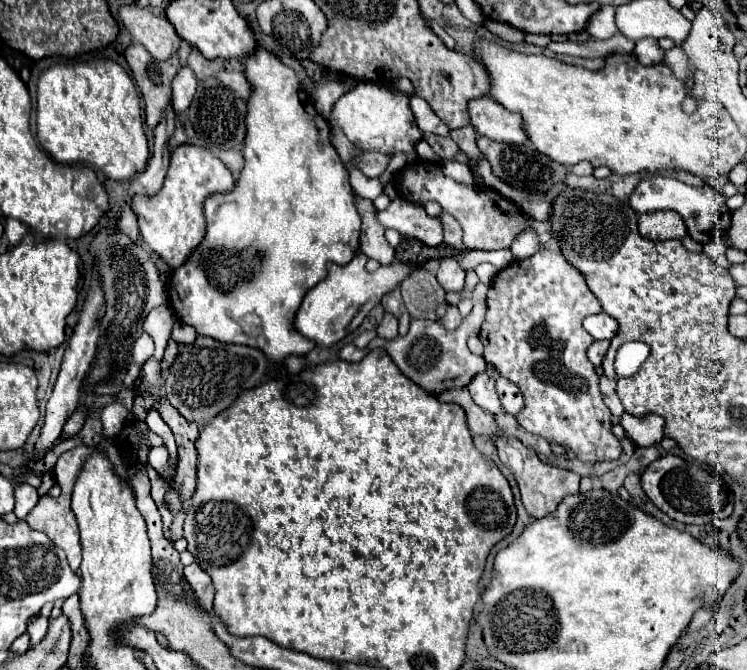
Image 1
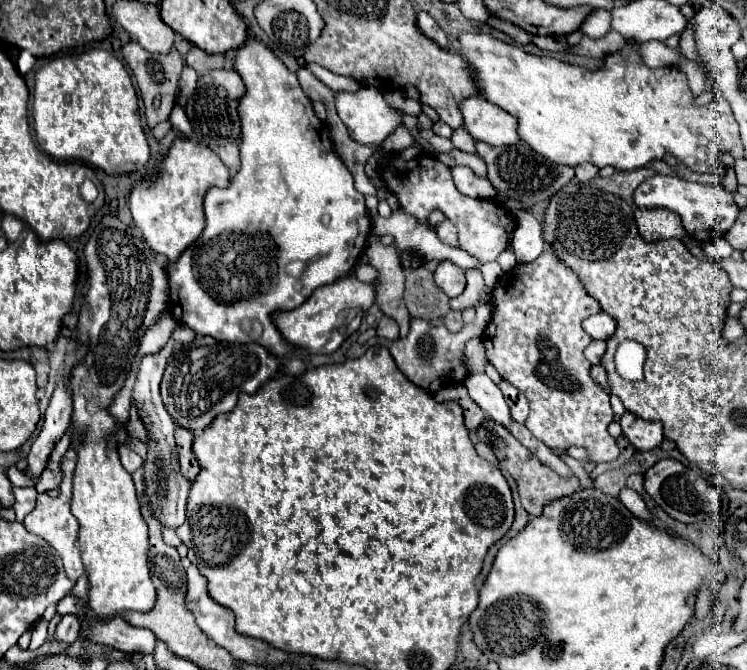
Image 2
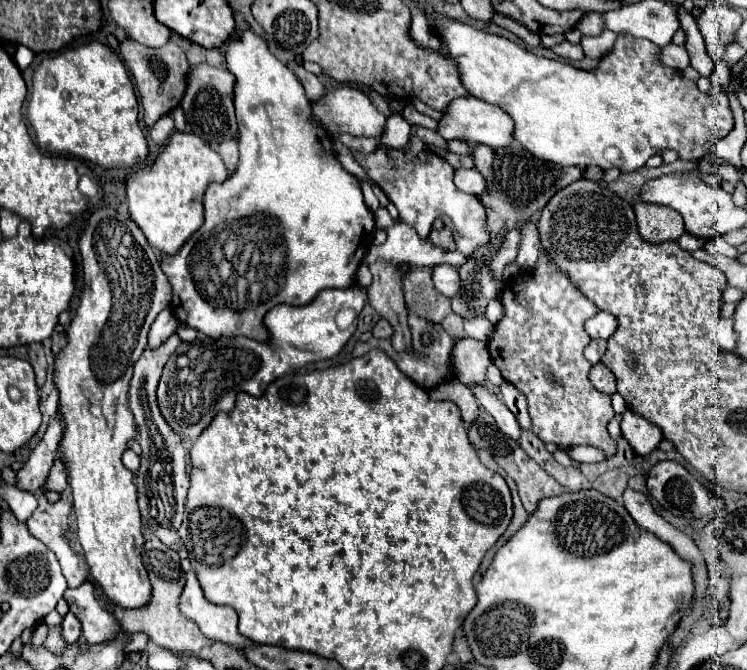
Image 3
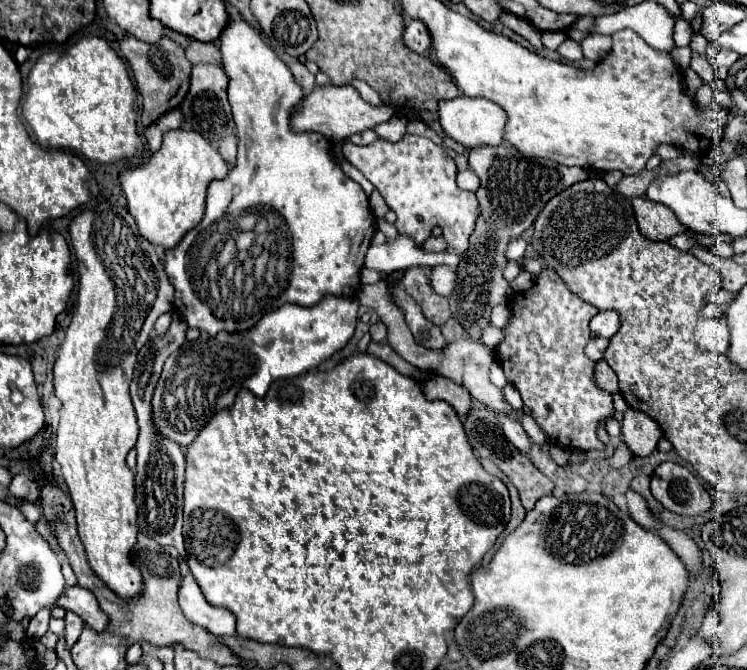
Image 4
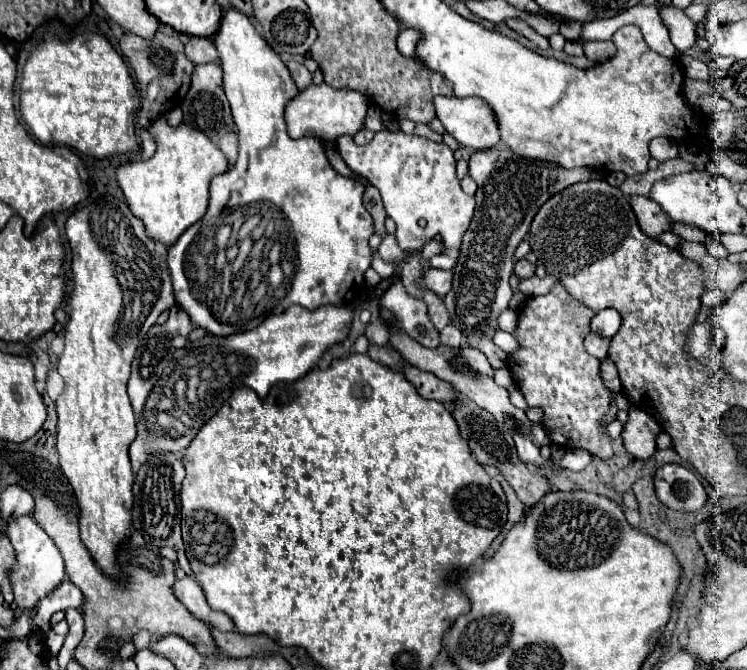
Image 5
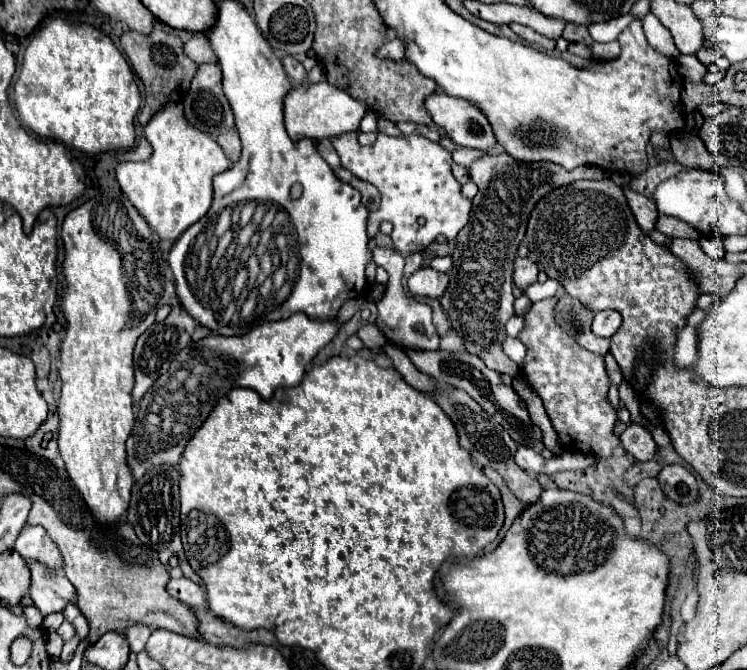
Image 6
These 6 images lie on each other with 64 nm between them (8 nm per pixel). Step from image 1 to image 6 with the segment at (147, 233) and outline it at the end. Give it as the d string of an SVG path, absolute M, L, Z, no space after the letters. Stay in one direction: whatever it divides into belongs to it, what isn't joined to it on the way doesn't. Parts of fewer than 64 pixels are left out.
M168 104L156 112L144 128L144 136L152 146L152 156L144 162L120 162L116 180L152 230L162 240L176 240L208 212L214 196L212 178L228 170L230 160L212 136L188 124L182 104Z

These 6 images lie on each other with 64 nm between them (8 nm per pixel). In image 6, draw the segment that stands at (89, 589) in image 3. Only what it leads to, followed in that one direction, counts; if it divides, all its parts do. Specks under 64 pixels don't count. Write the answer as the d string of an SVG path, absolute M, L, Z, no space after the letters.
M28 562L32 572L32 602L42 612L42 616L52 612L62 612L68 602L74 602L74 586L62 572L48 572L44 564Z

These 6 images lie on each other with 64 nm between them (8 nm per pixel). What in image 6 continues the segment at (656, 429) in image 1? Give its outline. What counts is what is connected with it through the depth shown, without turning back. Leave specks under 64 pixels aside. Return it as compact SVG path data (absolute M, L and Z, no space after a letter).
M630 424L622 434L620 434L620 444L622 448L638 462L652 460L656 452L656 444L650 436L650 432L638 424Z

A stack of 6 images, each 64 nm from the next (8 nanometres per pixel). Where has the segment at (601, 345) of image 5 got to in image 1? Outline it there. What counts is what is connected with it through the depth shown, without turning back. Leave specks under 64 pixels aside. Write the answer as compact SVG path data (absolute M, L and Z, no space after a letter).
M600 340L600 342L592 342L592 346L588 348L588 358L590 358L590 362L594 366L602 364L602 358L604 358L604 354L608 350L608 344L610 344L608 340Z

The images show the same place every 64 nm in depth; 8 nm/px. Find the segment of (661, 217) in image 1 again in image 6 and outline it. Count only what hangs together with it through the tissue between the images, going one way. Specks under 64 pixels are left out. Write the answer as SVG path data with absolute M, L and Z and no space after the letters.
M626 184L620 186L620 188L622 188L622 192L624 192L626 200L628 200L628 206L630 206L630 210L634 212L636 222L640 224L640 228L642 228L644 232L650 232L650 230L654 228L656 218L658 218L658 210L656 210L654 200L646 198L646 196L642 196L642 194L638 194L638 192L632 192L632 188L628 188Z

